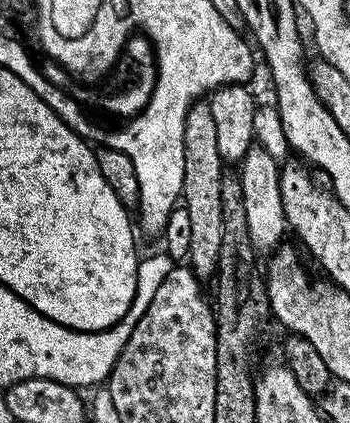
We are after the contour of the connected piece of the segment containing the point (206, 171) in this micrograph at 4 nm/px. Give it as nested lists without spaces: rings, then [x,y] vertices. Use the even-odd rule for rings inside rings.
[[[201,99],[190,106],[184,124],[184,192],[182,208],[190,214],[190,251],[186,258],[193,273],[201,279],[211,278],[218,263],[218,247],[222,247],[222,175],[226,162],[218,155],[218,141],[214,128],[214,115],[210,115],[207,100]]]

